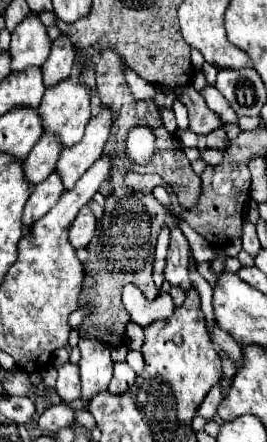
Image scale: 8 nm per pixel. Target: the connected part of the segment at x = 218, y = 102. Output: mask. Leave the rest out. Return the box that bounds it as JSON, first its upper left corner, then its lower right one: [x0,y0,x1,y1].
[201,85,237,121]

